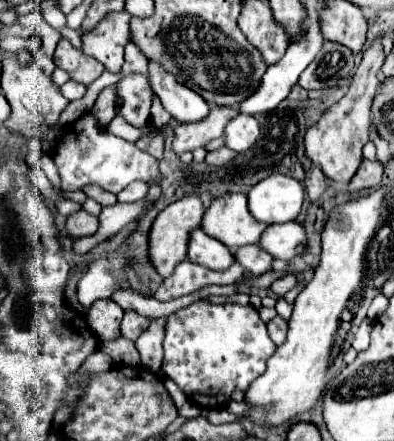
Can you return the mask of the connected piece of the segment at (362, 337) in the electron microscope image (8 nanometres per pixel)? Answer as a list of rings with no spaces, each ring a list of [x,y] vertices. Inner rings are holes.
[[[364,319],[362,325],[360,325],[360,329],[358,329],[358,333],[356,333],[354,345],[352,345],[356,351],[364,351],[368,347],[368,343],[370,343],[370,339],[368,339],[370,329],[372,329],[372,321],[370,319]]]

